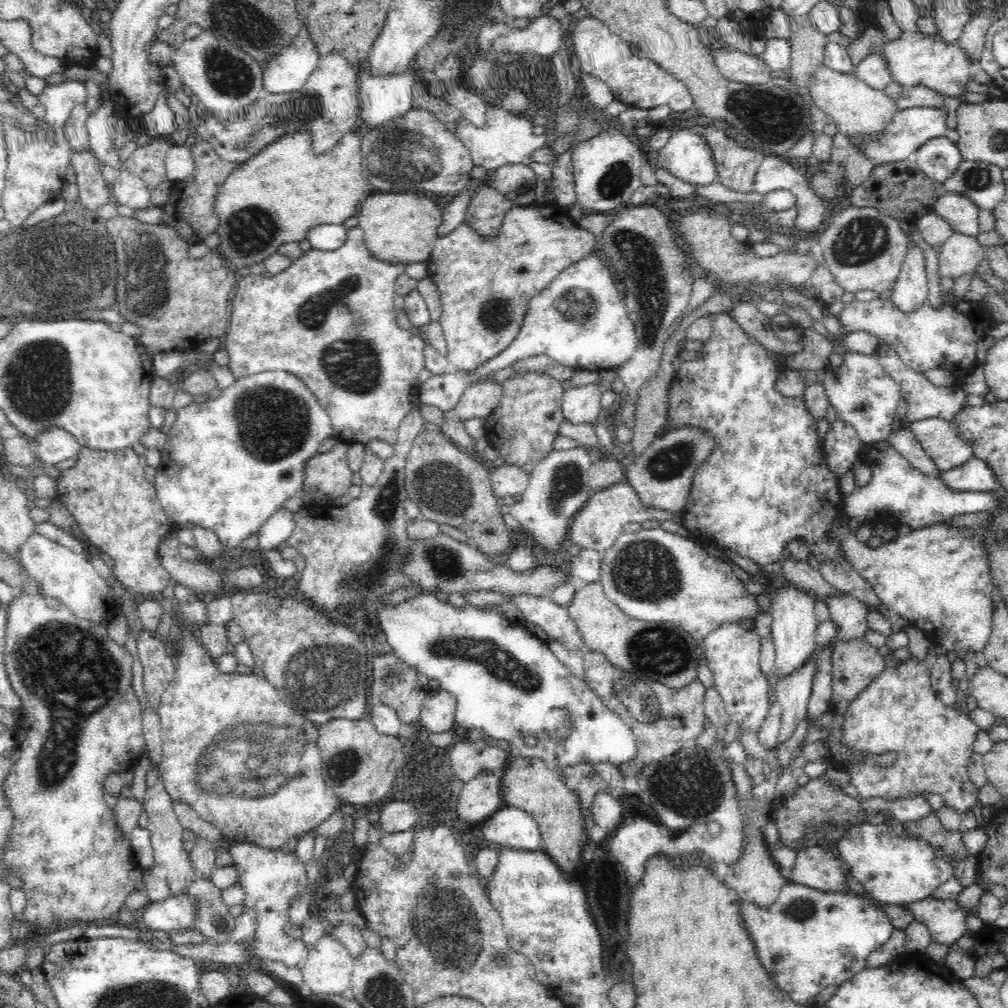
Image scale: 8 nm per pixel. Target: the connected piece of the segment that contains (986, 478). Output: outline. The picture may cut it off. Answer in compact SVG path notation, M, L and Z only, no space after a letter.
M976 456L953 470L942 471L938 480L955 492L995 491L999 486L990 465Z

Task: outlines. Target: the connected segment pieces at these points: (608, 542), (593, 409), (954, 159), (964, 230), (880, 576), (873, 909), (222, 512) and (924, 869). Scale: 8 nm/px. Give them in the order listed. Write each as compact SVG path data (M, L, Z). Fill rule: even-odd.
M619 483L606 489L600 489L592 491L590 498L586 501L586 504L578 511L578 514L574 515L572 522L570 523L570 528L567 534L567 545L571 544L576 546L579 550L596 550L599 553L602 550L608 550L610 546L614 546L616 538L624 532L624 526L631 522L646 522L646 520L654 520L656 518L659 522L663 520L672 520L678 524L683 525L683 519L680 514L670 513L662 511L660 509L650 509L646 505L642 505L640 497L638 497L638 491L636 491L632 486L628 486L626 483Z
M604 369L599 374L600 380L594 384L565 389L561 410L566 421L579 425L594 423L604 410L601 399L606 390L612 390L617 370Z
M944 136L930 140L915 154L919 169L938 185L944 184L958 170L963 159L958 146Z
M952 191L943 192L933 204L934 212L950 224L952 230L966 236L977 236L979 208L972 199Z
M840 512L840 515L837 516L833 527L829 530L829 536L839 544L839 547L842 549L842 552L845 554L846 559L849 563L856 569L862 578L866 579L868 584L872 585L872 588L875 590L877 597L881 600L881 604L886 608L889 608L891 612L896 613L897 615L902 616L902 619L906 621L912 627L915 627L918 630L922 630L926 632L926 636L932 640L932 642L936 642L939 644L945 652L955 652L958 653L960 650L969 650L970 652L974 651L982 651L984 646L986 646L986 642L991 635L992 630L992 620L993 620L993 612L994 604L992 604L992 590L994 590L994 583L992 582L992 575L990 574L990 563L988 563L988 551L986 551L986 547L982 546L984 544L984 539L982 539L982 535L978 535L977 530L975 528L966 528L966 527L955 527L952 525L949 526L926 526L922 528L918 528L918 530L911 530L908 534L900 535L891 541L882 542L881 546L872 548L868 547L865 542L861 542L856 538L855 533L852 528L848 525L849 517L846 513ZM946 538L959 538L961 545L960 547L953 551L948 552L942 547L942 541L946 540Z
M785 878L779 898L774 905L758 906L741 900L740 909L742 909L744 927L754 941L756 952L764 969L781 990L790 995L790 999L805 1006L810 1004L812 998L822 992L826 986L839 987L841 982L867 969L869 955L874 953L878 947L886 944L890 935L895 931L886 912L860 896L837 891L826 893L796 885L787 878Z
M265 371L262 373L250 374L243 378L236 379L232 386L222 390L220 395L214 400L199 399L195 404L190 404L185 408L177 410L176 421L167 434L167 439L161 451L161 463L157 466L157 476L155 478L155 488L157 490L158 500L166 511L168 518L177 528L184 527L187 522L192 522L195 526L199 526L218 535L222 546L225 546L230 553L226 553L220 560L216 560L213 564L222 572L228 570L228 562L232 562L234 558L238 558L240 544L258 532L258 529L276 512L283 507L284 501L297 496L302 490L304 484L305 462L318 453L318 446L333 436L333 428L328 414L320 407L318 399L308 390L306 384L300 378L284 371Z
M861 823L853 825L852 827L846 828L847 834L843 837L843 840L840 843L839 846L839 853L840 856L842 856L842 859L847 860L847 864L849 866L849 872L860 882L860 884L864 887L864 890L870 894L870 896L876 900L876 902L880 904L886 904L886 905L896 905L904 907L908 904L925 900L928 898L931 898L934 894L934 892L939 888L939 886L943 883L945 883L947 880L952 878L953 876L953 869L952 866L950 866L949 862L945 858L936 858L936 854L934 854L933 847L923 842L921 839L916 839L915 837L907 837L902 838L902 836L898 836L898 834L895 834L889 824L869 824L869 823Z

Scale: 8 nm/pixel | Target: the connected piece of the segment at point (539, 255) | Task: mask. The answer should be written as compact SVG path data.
M554 202L546 205L512 205L512 208L509 208L504 213L501 227L499 228L499 237L496 237L495 239L486 239L486 237L482 237L478 231L474 231L468 223L462 223L448 234L441 237L437 236L433 240L433 247L429 259L426 262L427 272L428 278L434 281L434 284L438 289L440 308L442 309L439 323L441 324L441 329L443 330L448 346L446 356L450 371L472 372L472 370L480 368L482 364L489 362L490 358L494 358L494 356L497 356L500 352L506 350L519 334L522 320L524 320L526 310L528 310L530 298L534 298L536 294L540 294L540 292L542 292L542 290L544 290L566 267L579 261L582 257L589 255L591 252L594 252L595 247L598 247L599 238L595 237L594 233L591 233L587 229L580 227L579 224L574 223L568 214L569 210L564 210L561 205L554 205Z

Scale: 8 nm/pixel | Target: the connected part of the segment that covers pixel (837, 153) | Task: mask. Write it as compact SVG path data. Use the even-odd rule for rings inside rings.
M839 131L833 137L833 145L831 158L844 167L846 184L853 187L862 184L875 167L870 159Z

